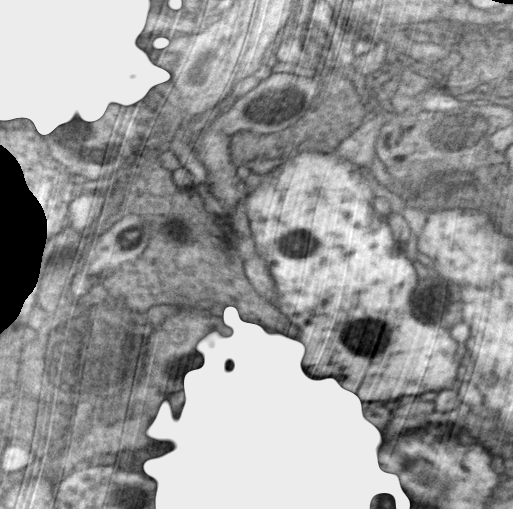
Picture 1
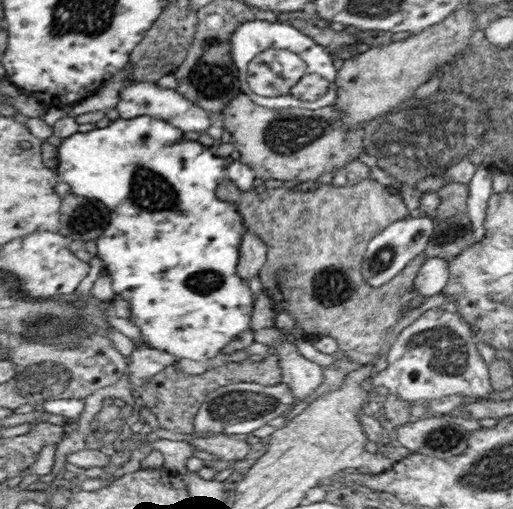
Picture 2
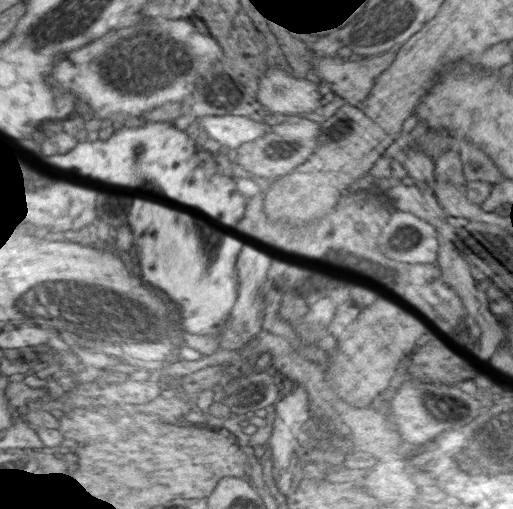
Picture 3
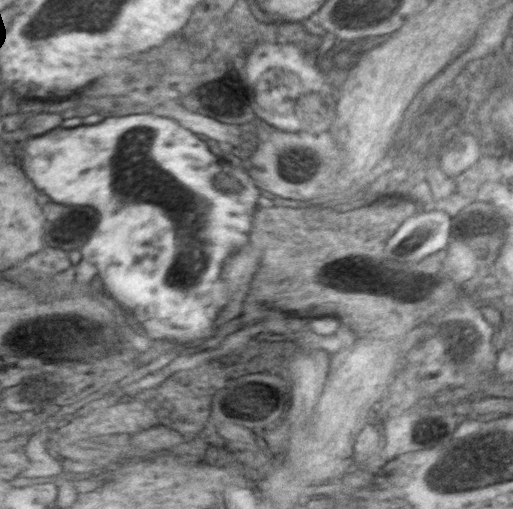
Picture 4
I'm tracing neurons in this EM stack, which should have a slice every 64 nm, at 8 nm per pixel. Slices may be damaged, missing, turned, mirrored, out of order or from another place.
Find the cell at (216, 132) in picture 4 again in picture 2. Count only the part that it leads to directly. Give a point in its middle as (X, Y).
(137, 99)

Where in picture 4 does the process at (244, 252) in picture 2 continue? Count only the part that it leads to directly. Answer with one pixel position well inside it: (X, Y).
(239, 270)

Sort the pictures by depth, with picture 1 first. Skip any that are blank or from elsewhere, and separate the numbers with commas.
1, 2, 4, 3

